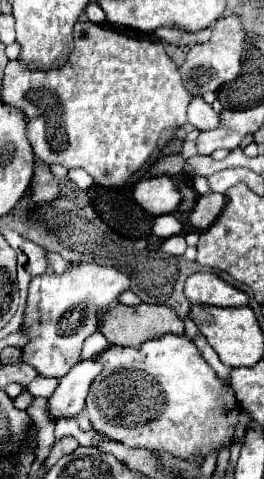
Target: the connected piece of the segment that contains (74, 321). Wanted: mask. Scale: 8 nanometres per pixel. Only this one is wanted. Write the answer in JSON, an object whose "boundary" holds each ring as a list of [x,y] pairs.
{"boundary":[[[74,265],[72,271],[64,275],[40,275],[34,277],[30,283],[30,293],[28,293],[28,307],[24,313],[24,323],[22,327],[28,329],[30,343],[22,349],[22,357],[28,365],[32,365],[40,375],[52,377],[52,375],[66,375],[70,367],[80,363],[80,351],[84,341],[98,331],[98,309],[106,305],[116,305],[118,295],[130,287],[130,277],[126,273],[114,269],[114,267],[100,267],[100,265]]]}

